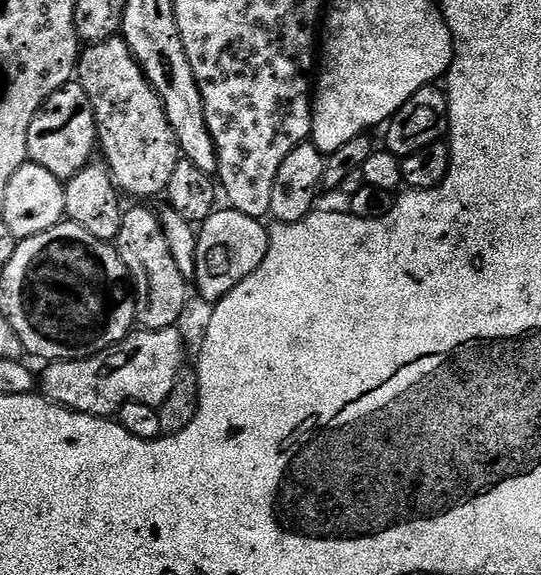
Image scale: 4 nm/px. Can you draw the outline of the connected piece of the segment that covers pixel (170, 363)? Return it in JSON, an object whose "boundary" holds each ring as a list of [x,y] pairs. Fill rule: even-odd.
{"boundary":[[[175,327],[134,331],[120,343],[108,347],[94,357],[86,357],[82,361],[51,361],[45,366],[46,370],[40,373],[41,392],[47,401],[52,401],[55,405],[63,405],[64,408],[72,409],[76,413],[91,413],[94,417],[109,418],[130,401],[161,407],[184,369],[180,330],[181,328]]]}

